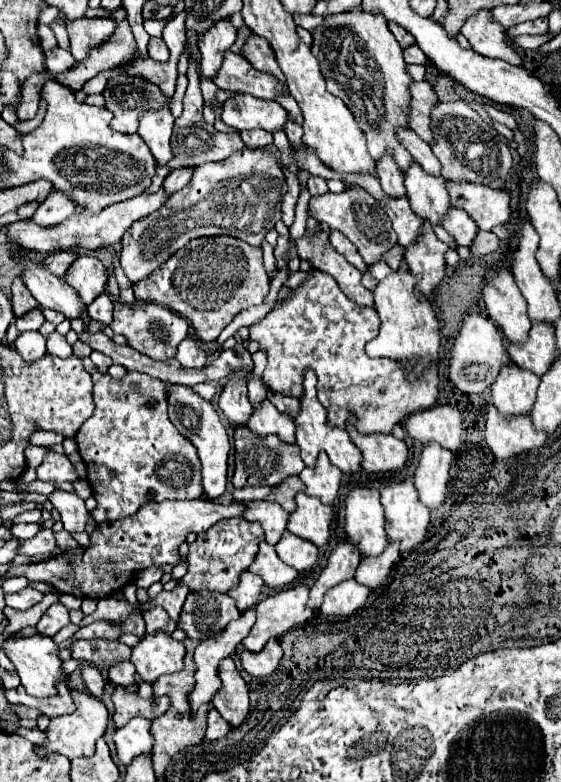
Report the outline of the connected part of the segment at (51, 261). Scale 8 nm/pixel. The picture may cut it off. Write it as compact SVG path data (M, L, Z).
M59 251L59 253L51 253L49 259L43 261L43 267L49 269L49 273L53 273L53 275L63 275L63 273L67 273L69 265L75 259L77 259L75 253L71 253L71 251Z

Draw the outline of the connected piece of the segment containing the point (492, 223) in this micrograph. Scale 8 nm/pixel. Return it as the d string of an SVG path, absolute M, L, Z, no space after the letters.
M447 183L451 205L467 211L481 231L493 231L511 219L511 199L505 191L491 191L487 185Z

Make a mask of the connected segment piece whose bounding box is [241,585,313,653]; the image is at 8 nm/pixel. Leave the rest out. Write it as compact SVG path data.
M295 585L293 589L279 591L255 605L257 621L249 635L241 641L251 653L259 653L269 639L279 639L289 629L309 621L313 609L307 607L309 587Z

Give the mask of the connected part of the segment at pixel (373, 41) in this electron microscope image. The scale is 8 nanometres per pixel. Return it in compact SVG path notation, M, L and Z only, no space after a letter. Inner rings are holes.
M363 9L329 15L327 21L313 31L311 51L321 63L327 89L343 99L359 123L359 129L365 133L369 155L379 161L389 149L399 171L405 173L411 167L413 157L397 139L395 131L399 127L409 127L409 87L413 79L405 71L403 49L387 29L387 21L383 21L383 17L363 13Z

